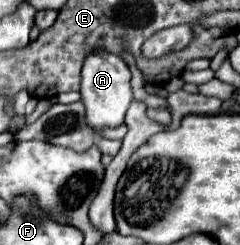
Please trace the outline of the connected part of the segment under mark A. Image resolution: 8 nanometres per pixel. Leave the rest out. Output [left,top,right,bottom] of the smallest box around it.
[80,47,132,135]

